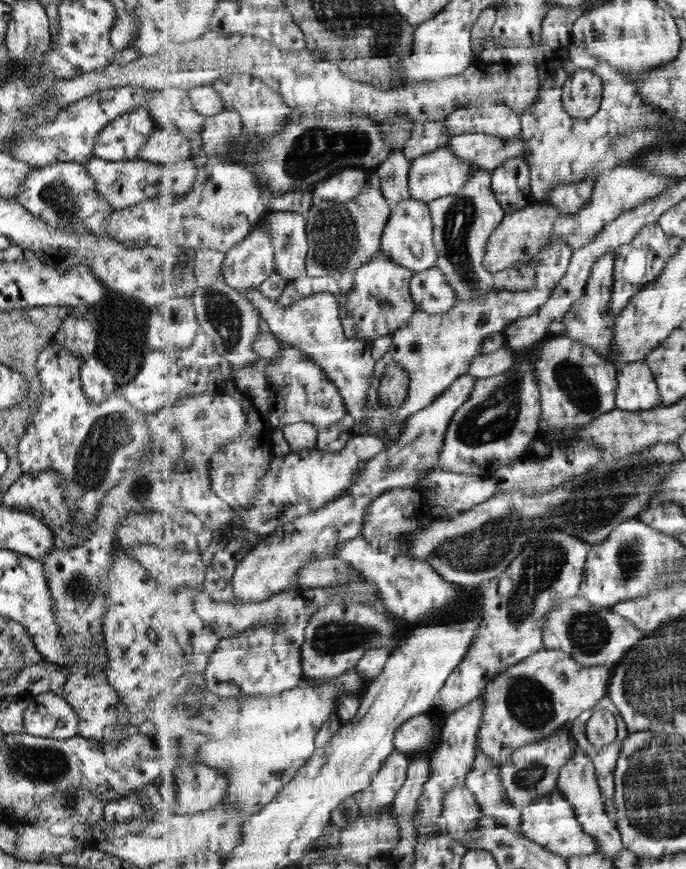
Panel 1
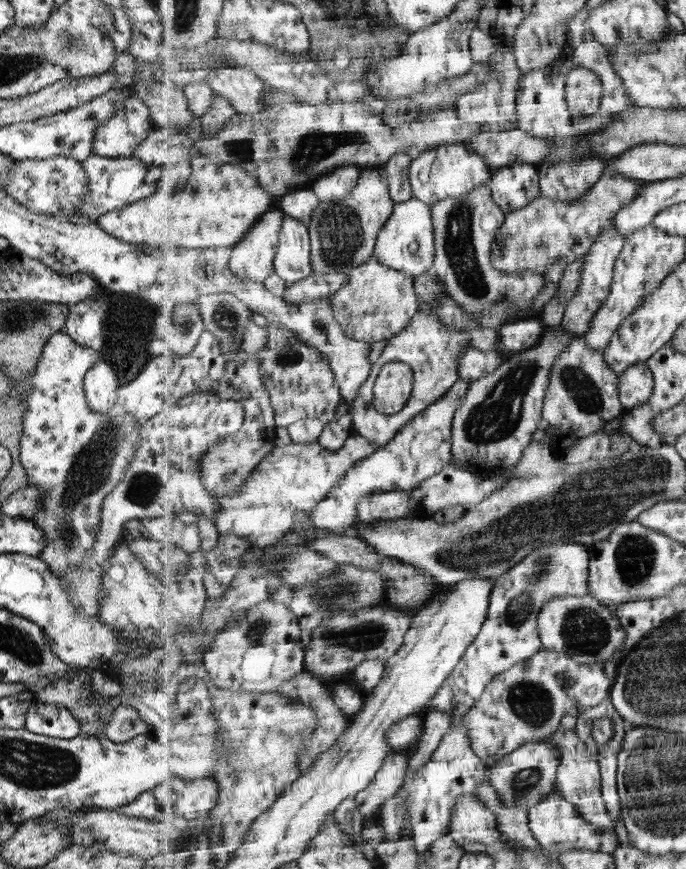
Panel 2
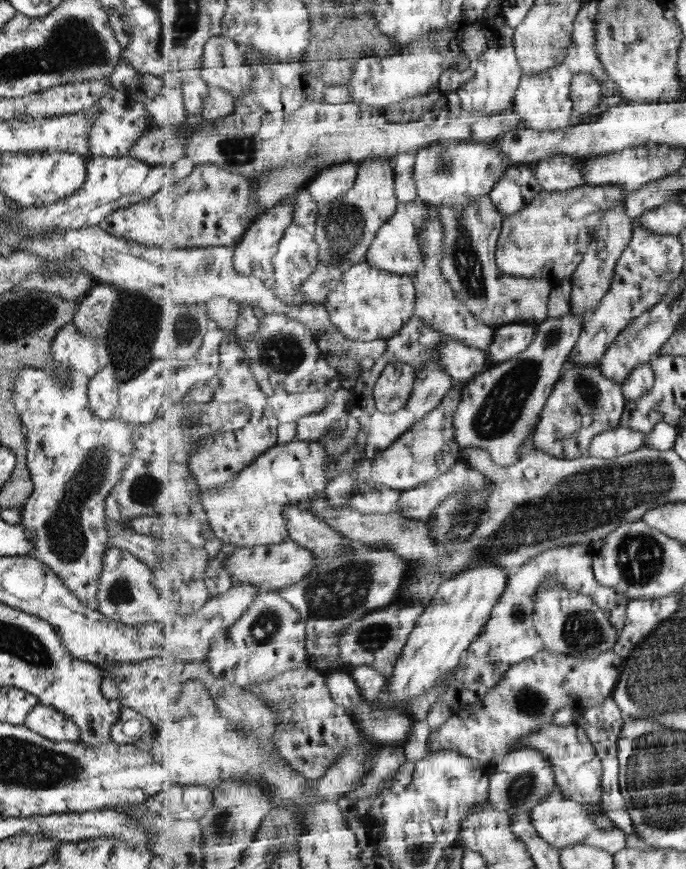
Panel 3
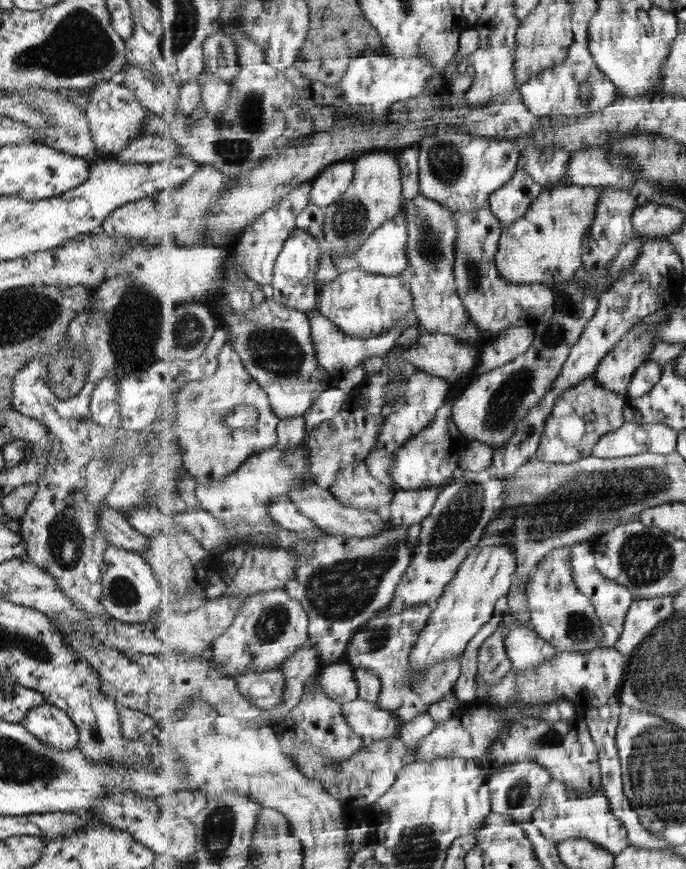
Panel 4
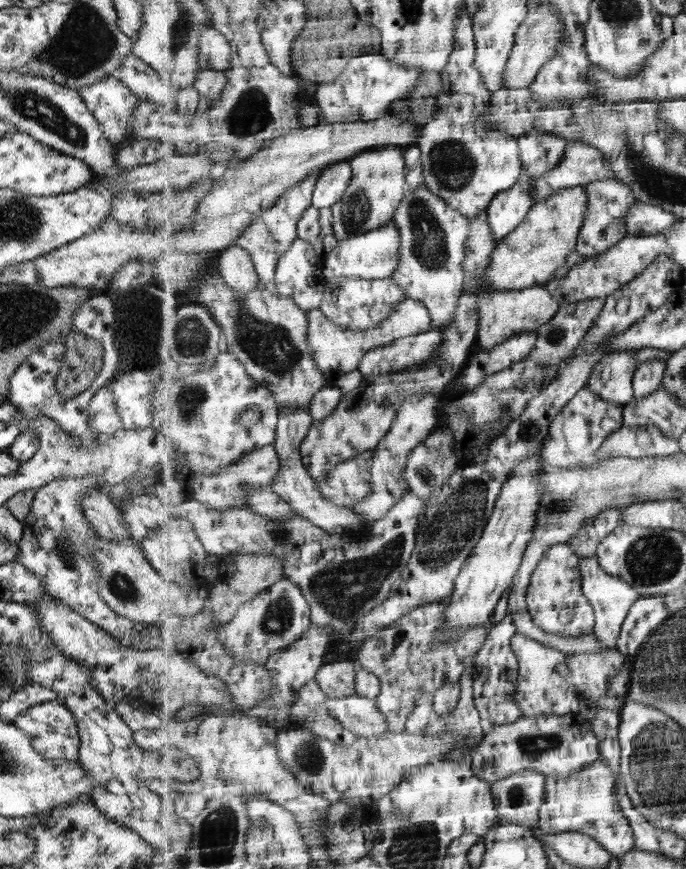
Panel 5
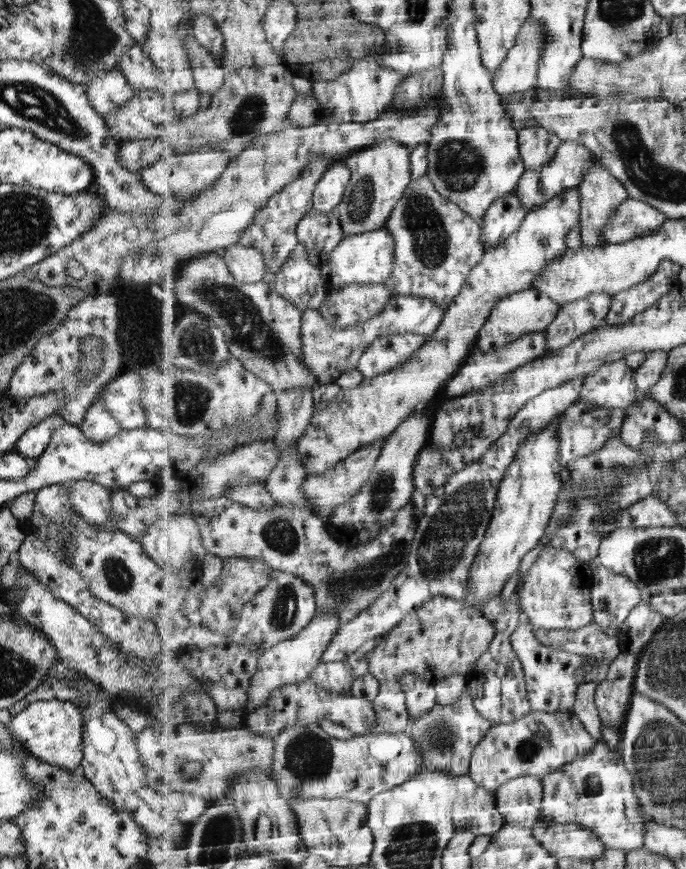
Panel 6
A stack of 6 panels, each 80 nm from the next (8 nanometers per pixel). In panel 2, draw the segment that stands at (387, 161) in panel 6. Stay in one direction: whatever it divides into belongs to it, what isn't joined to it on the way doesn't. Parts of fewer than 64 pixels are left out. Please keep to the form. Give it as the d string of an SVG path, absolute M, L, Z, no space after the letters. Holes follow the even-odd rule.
M370 166L362 168L362 177L358 185L349 196L341 200L331 200L323 202L319 198L319 206L313 211L310 222L310 239L312 242L311 264L314 273L347 273L355 269L374 257L380 230L394 213L396 203L390 195L389 185L384 177L383 166Z

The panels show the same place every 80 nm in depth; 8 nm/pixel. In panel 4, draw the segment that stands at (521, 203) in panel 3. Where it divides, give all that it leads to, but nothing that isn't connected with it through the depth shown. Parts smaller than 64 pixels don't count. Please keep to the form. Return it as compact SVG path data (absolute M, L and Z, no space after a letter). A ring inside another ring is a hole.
M523 165L516 170L515 176L501 189L490 196L490 207L500 220L503 231L510 224L524 217L537 197L545 192L545 187L525 170Z

